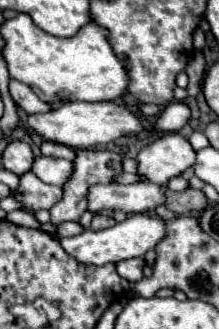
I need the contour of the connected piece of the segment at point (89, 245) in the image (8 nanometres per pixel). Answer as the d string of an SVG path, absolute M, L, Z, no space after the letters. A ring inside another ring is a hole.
M147 213L131 215L123 223L117 223L109 229L101 231L83 231L75 237L61 237L61 245L67 251L67 255L75 257L83 265L105 265L105 263L117 263L131 257L143 257L149 249L153 249L165 235L165 221Z

